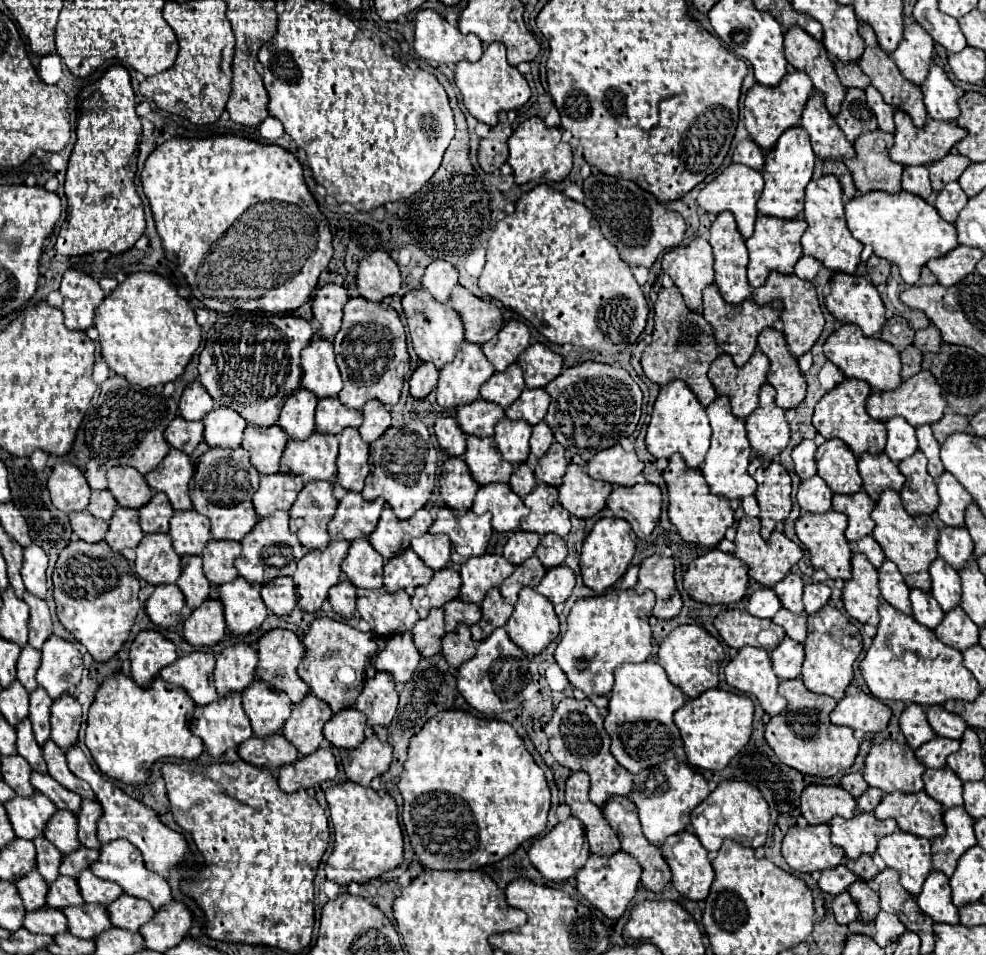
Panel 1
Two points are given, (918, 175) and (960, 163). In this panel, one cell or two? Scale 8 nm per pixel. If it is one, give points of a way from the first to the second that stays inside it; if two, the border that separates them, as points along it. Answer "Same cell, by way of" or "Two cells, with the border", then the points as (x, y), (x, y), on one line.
Two cells, with the border (927, 165), (932, 190), (934, 194)

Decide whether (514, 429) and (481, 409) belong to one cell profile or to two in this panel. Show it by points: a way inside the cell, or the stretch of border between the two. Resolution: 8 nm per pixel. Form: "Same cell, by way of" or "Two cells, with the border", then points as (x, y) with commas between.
Two cells, with the border (494, 437), (494, 426), (503, 417), (505, 417)

